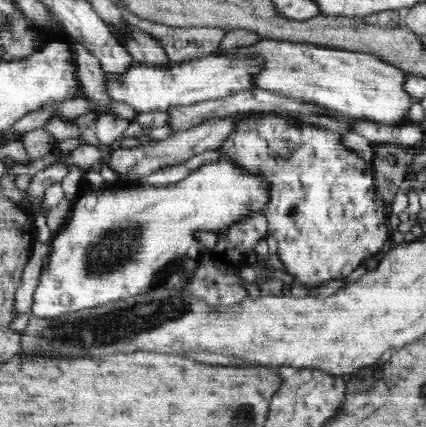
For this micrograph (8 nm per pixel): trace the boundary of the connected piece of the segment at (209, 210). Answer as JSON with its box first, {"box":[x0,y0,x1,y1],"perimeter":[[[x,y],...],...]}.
{"box":[31,160,268,319],"perimeter":[[[226,160],[216,161],[211,164],[206,164],[198,167],[186,178],[176,182],[170,183],[167,186],[150,187],[145,185],[138,185],[132,189],[130,188],[116,188],[116,190],[110,191],[91,191],[88,193],[81,193],[72,204],[71,211],[62,224],[60,230],[52,235],[50,239],[49,256],[47,258],[48,266],[41,270],[39,277],[39,284],[37,285],[33,294],[33,304],[31,307],[32,316],[53,319],[59,316],[67,315],[69,312],[78,312],[87,308],[96,308],[105,305],[106,302],[119,301],[128,297],[133,297],[148,289],[154,285],[152,280],[156,278],[156,274],[170,262],[180,261],[180,258],[192,258],[196,260],[200,256],[200,252],[204,250],[202,243],[196,241],[194,232],[218,232],[220,228],[228,228],[232,222],[238,222],[244,217],[248,217],[253,210],[263,214],[265,204],[268,204],[268,183],[264,182],[264,179],[256,177],[256,175],[248,174],[248,171],[244,171],[242,167],[236,166],[234,163],[229,163]]]}

